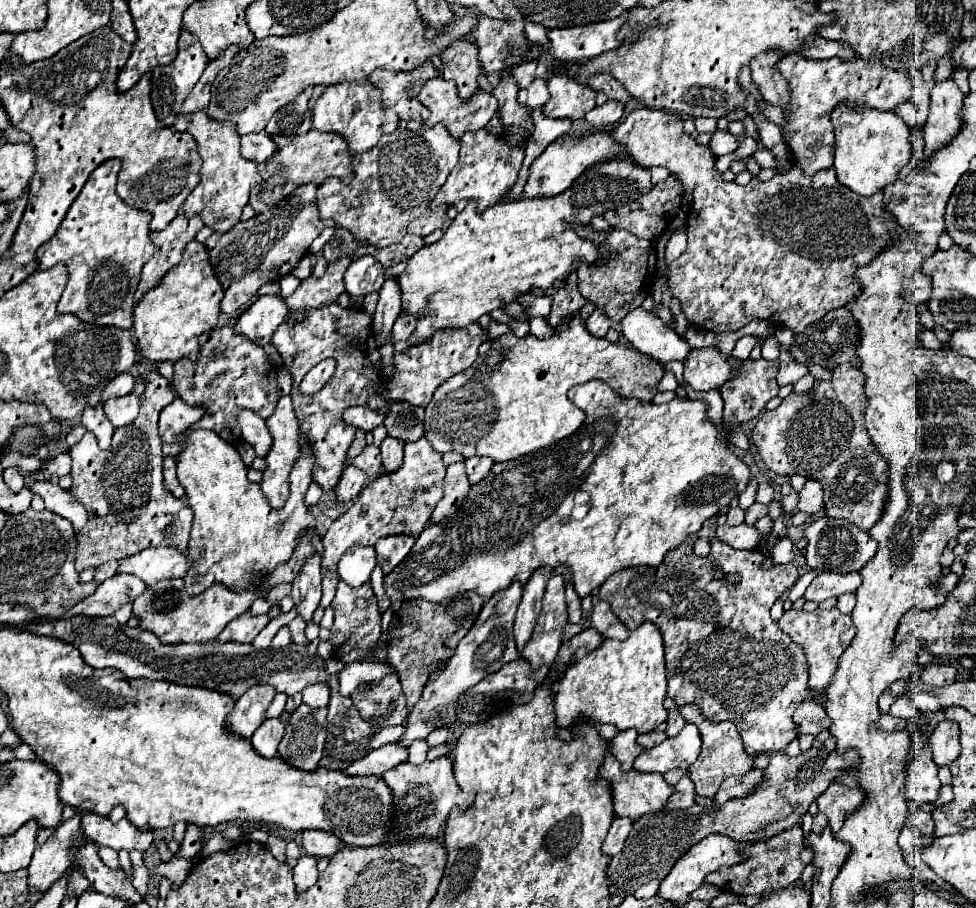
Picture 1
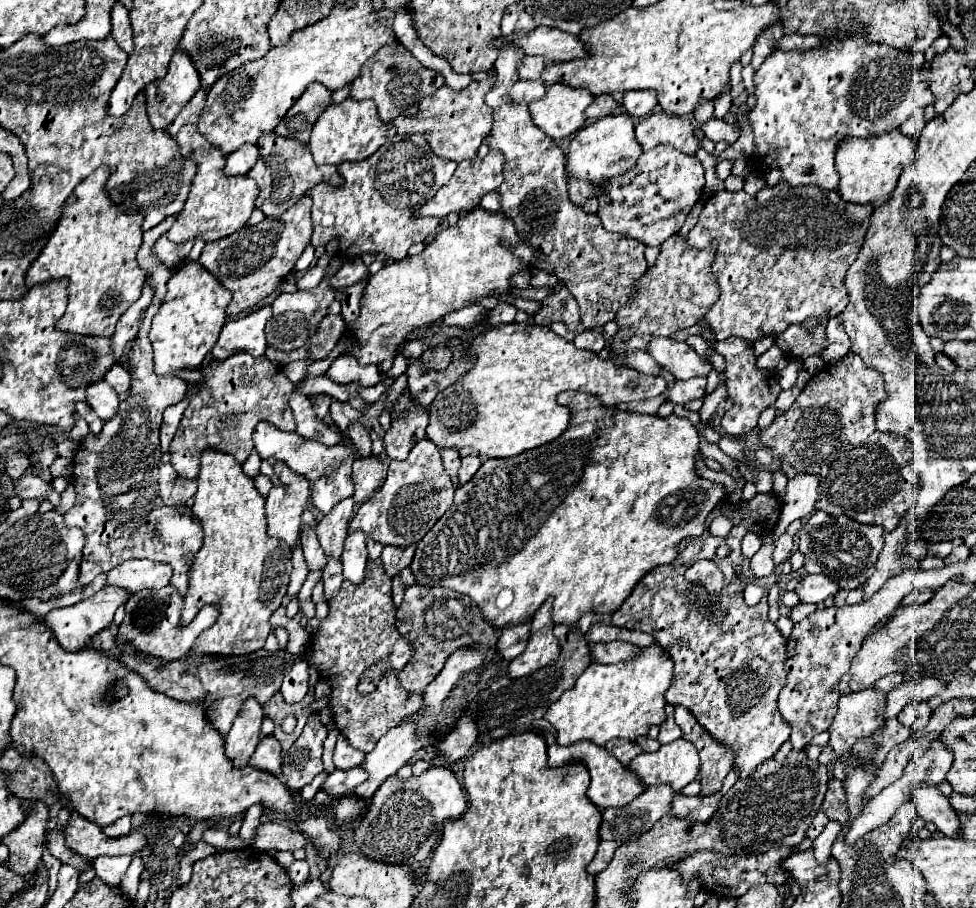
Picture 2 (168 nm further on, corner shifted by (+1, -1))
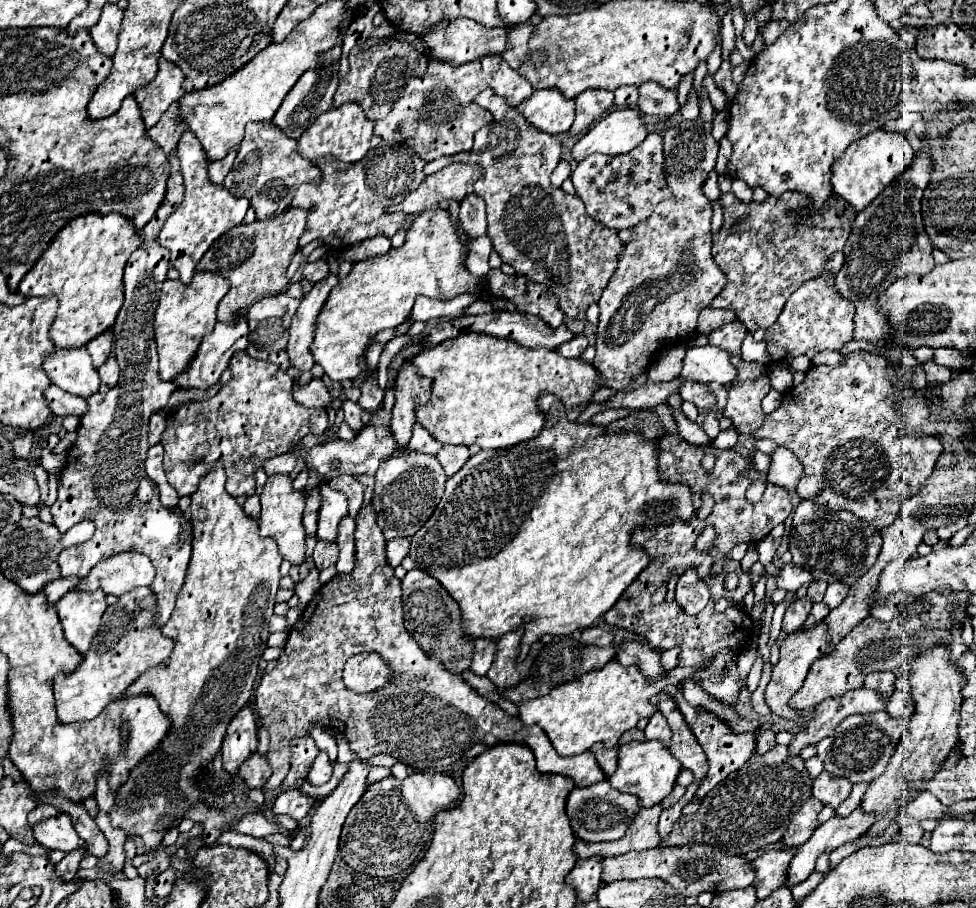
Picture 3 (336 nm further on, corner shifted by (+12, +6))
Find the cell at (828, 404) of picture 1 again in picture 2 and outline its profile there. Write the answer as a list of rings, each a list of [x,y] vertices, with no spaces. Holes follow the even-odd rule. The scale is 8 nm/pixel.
[[[847,353],[837,363],[815,373],[795,403],[783,411],[783,415],[775,417],[769,427],[759,431],[759,441],[763,447],[771,449],[779,461],[789,463],[799,473],[813,473],[819,479],[817,509],[829,515],[847,515],[865,525],[881,525],[885,531],[891,531],[915,503],[919,479],[915,479],[915,467],[911,467],[907,439],[875,429],[873,413],[879,399],[883,399],[883,379],[879,379],[879,371],[871,371],[857,355]]]

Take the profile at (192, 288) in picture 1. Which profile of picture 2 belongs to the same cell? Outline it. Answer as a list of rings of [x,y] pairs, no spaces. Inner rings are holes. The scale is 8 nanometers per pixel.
[[[183,263],[167,281],[167,295],[153,317],[149,337],[155,351],[155,373],[167,375],[179,369],[197,369],[217,343],[221,327],[225,325],[225,307],[229,301],[231,291],[203,269],[201,263]]]

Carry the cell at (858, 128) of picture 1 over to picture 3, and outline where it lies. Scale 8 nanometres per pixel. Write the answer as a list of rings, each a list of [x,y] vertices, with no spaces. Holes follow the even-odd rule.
[[[874,130],[868,136],[852,142],[842,158],[832,164],[834,194],[844,198],[856,212],[862,212],[888,184],[892,184],[914,162],[914,152],[904,134],[892,134],[886,130]]]

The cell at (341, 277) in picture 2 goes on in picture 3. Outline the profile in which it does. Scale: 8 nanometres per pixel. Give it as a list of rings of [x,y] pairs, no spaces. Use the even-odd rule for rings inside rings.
[[[316,260],[316,262],[310,262],[304,266],[302,270],[302,278],[304,280],[310,280],[310,282],[318,282],[326,276],[326,262],[322,260]]]

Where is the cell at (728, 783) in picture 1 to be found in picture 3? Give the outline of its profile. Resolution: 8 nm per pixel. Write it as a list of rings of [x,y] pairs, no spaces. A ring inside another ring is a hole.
[[[656,804],[656,808],[642,808],[630,822],[626,834],[616,842],[586,842],[576,838],[574,842],[574,854],[578,860],[586,860],[592,856],[598,858],[610,858],[620,856],[630,850],[646,850],[656,846],[656,824],[658,816],[662,812],[662,806]]]

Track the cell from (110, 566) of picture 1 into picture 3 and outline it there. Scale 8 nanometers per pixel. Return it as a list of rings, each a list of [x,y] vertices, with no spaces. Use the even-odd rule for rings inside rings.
[[[58,578],[58,580],[50,580],[44,584],[44,594],[48,596],[48,602],[56,604],[66,592],[70,592],[74,586],[78,584],[78,580],[68,580],[68,578]]]

